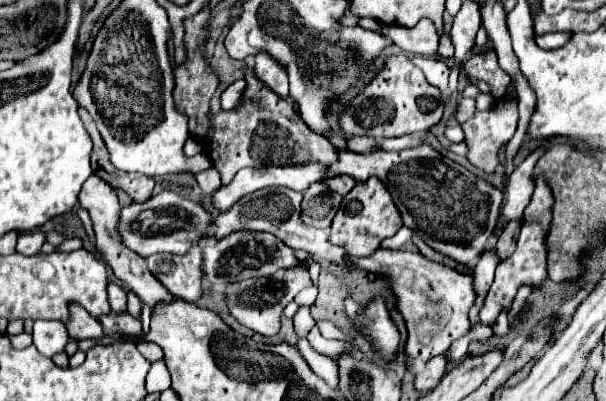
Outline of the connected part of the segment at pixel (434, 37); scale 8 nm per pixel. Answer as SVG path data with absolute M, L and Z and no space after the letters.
M421 19L413 29L405 27L383 27L383 35L393 41L399 49L413 55L435 55L439 45L439 35L429 19Z

